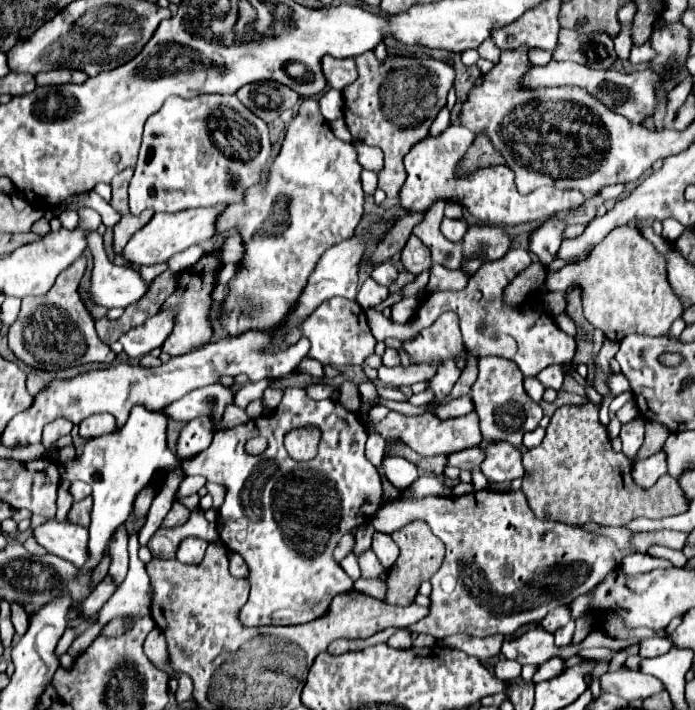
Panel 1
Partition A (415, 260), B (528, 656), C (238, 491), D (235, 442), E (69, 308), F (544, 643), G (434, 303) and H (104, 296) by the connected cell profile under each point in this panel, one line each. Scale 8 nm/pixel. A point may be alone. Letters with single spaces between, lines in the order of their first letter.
A
B F
C D
E
G
H

